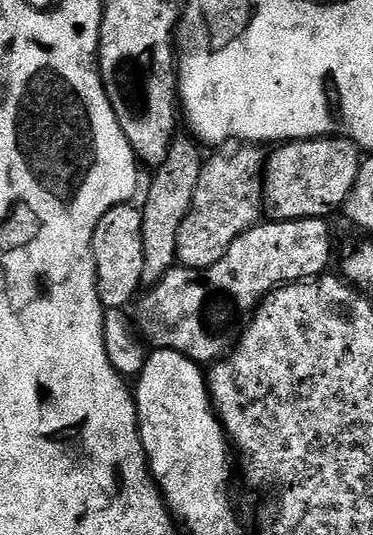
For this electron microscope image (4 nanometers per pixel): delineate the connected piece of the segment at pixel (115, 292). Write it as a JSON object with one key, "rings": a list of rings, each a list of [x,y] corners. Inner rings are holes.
{"rings":[[[134,203],[118,204],[101,222],[95,231],[92,250],[95,251],[97,274],[99,275],[99,296],[103,299],[104,309],[123,310],[126,304],[140,295],[139,288],[144,287],[143,271],[145,270],[145,246],[143,245],[143,214]]]}

